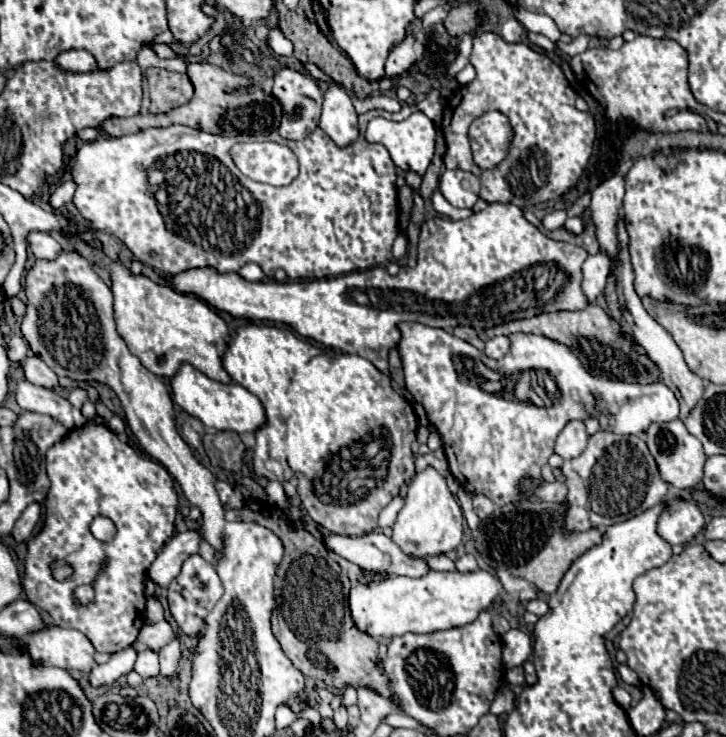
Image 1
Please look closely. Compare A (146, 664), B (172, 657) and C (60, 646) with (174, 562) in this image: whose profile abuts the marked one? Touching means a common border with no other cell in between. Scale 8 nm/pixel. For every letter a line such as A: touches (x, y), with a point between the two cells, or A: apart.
A: apart
B: apart
C: apart

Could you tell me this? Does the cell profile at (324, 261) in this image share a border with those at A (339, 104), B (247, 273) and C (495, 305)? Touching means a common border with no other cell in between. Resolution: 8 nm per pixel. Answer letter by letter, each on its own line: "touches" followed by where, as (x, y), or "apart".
A: touches (334, 143)
B: touches (257, 265)
C: touches (336, 275)

